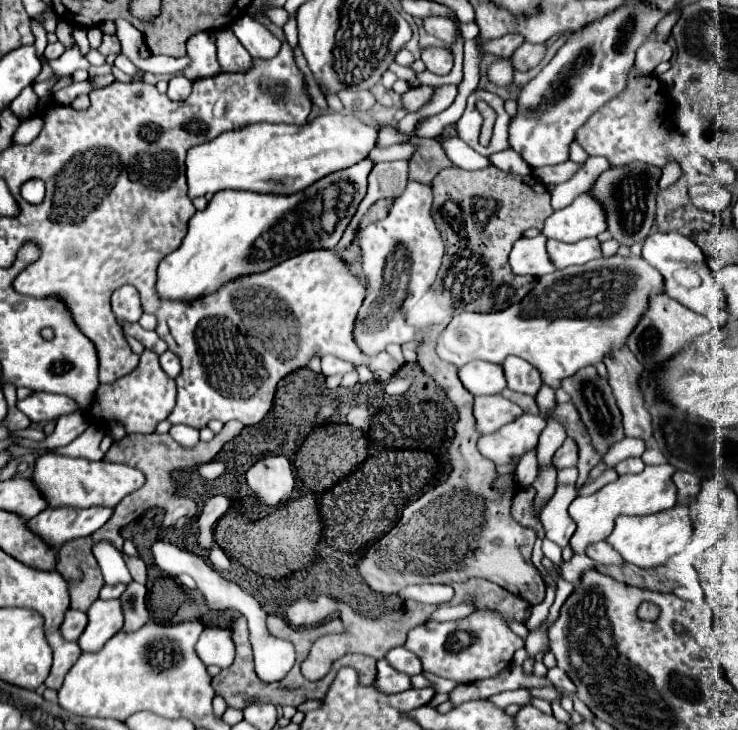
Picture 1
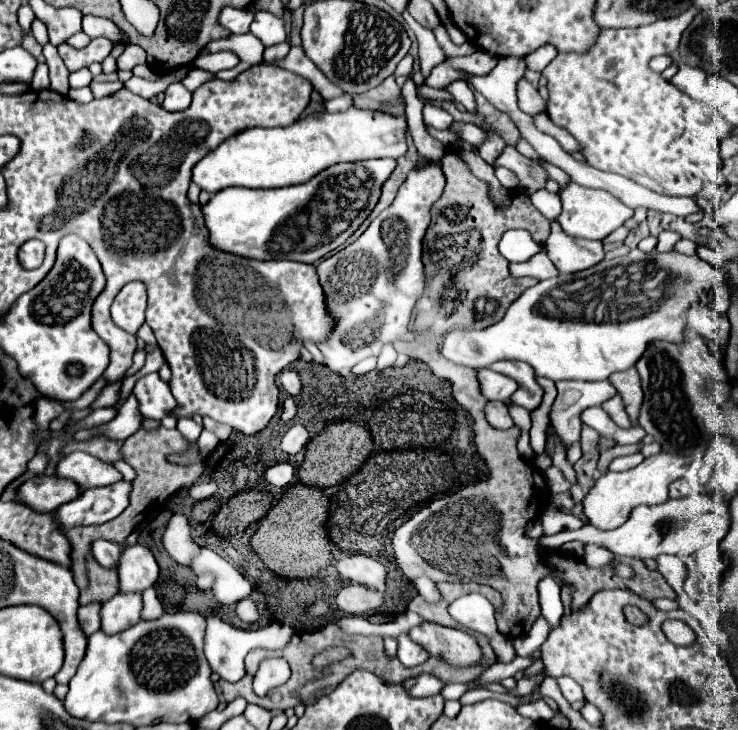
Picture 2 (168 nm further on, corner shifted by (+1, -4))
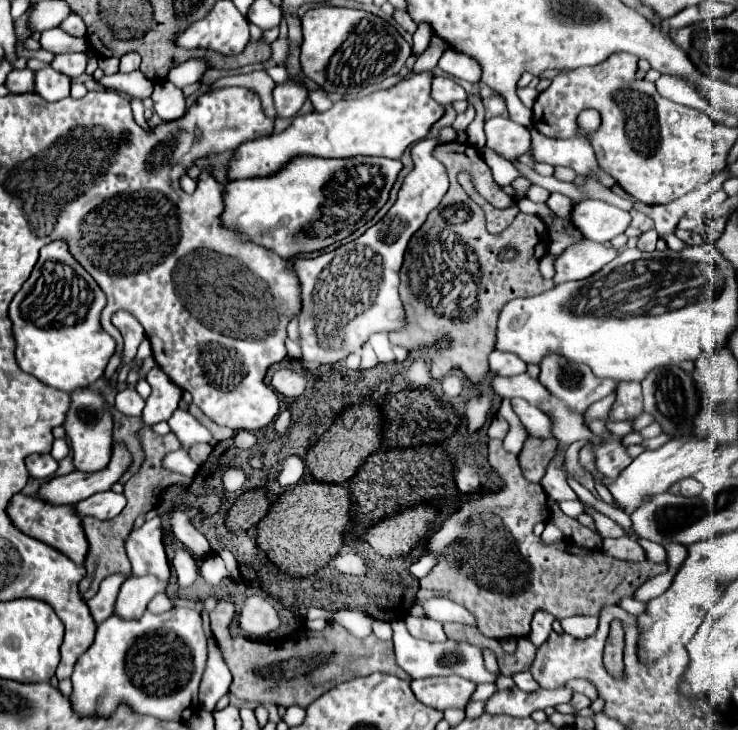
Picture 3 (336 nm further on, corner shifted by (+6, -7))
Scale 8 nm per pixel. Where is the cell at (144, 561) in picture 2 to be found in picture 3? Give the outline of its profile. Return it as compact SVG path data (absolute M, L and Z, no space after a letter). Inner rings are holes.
M160 517L146 521L140 529L134 529L126 541L128 559L136 577L154 575L160 581L168 581L168 561L162 545Z

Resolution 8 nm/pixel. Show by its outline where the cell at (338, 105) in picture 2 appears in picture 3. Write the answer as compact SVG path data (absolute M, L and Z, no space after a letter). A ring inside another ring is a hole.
M310 91L308 97L310 97L316 111L328 111L332 107L332 101L328 99L328 95L324 91Z

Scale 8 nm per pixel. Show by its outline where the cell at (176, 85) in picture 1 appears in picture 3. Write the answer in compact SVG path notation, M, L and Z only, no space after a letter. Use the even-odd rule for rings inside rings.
M158 81L154 85L152 101L154 101L154 111L162 121L180 119L186 113L186 97L182 89L172 85L170 81Z

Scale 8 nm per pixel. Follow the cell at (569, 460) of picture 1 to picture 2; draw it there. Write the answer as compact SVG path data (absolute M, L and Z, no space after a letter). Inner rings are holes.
M609 380L601 382L555 382L557 398L551 406L549 420L567 446L579 440L581 412L591 406L599 406L617 394Z

